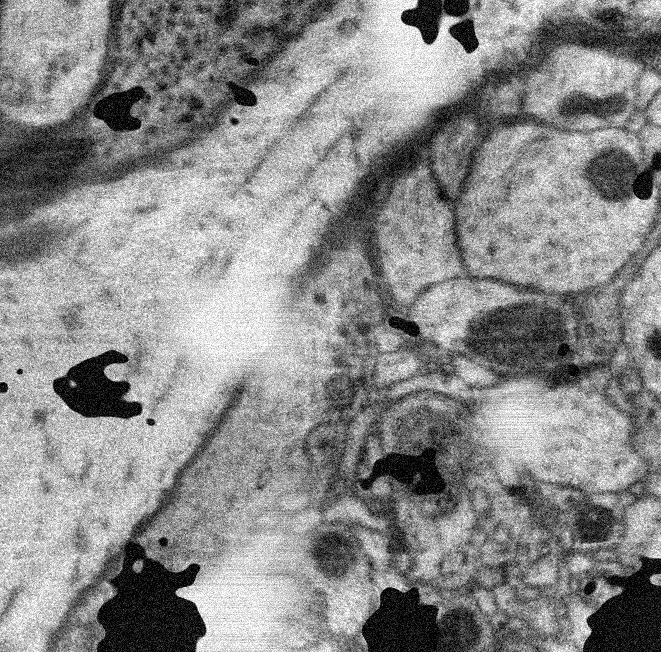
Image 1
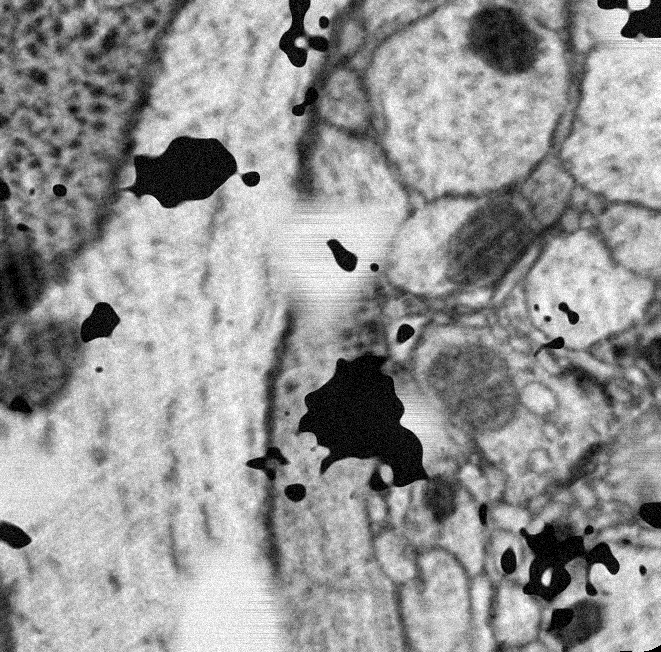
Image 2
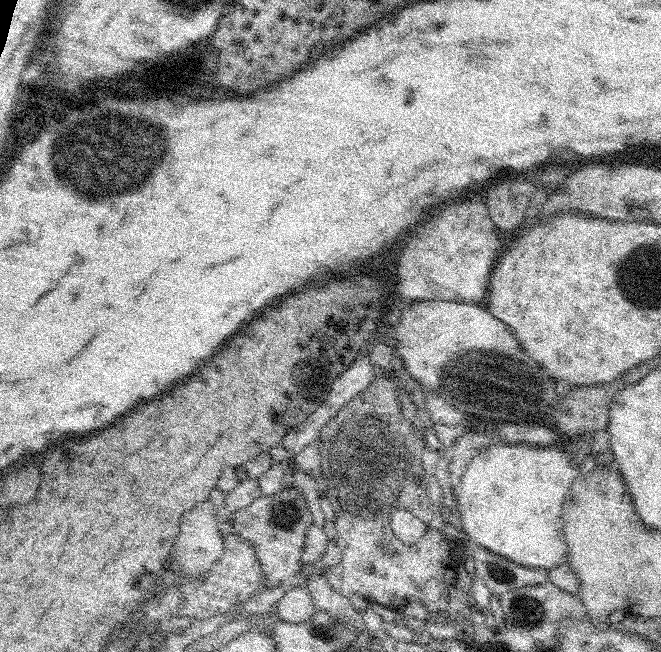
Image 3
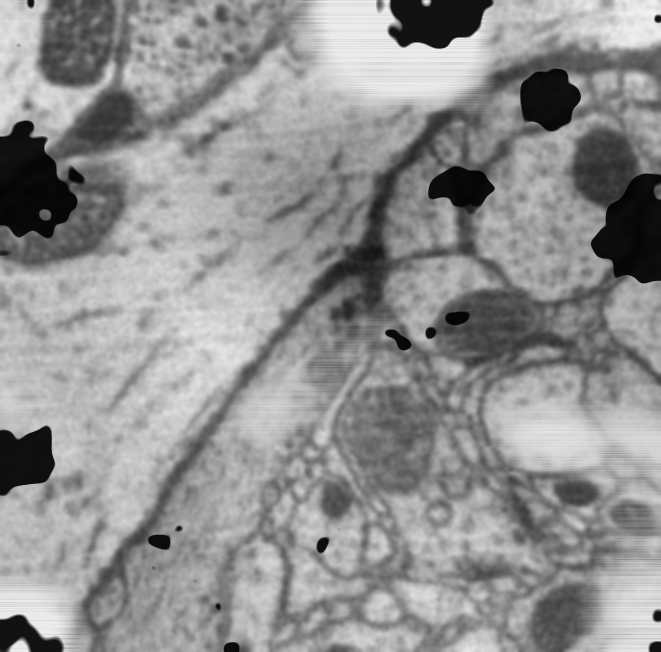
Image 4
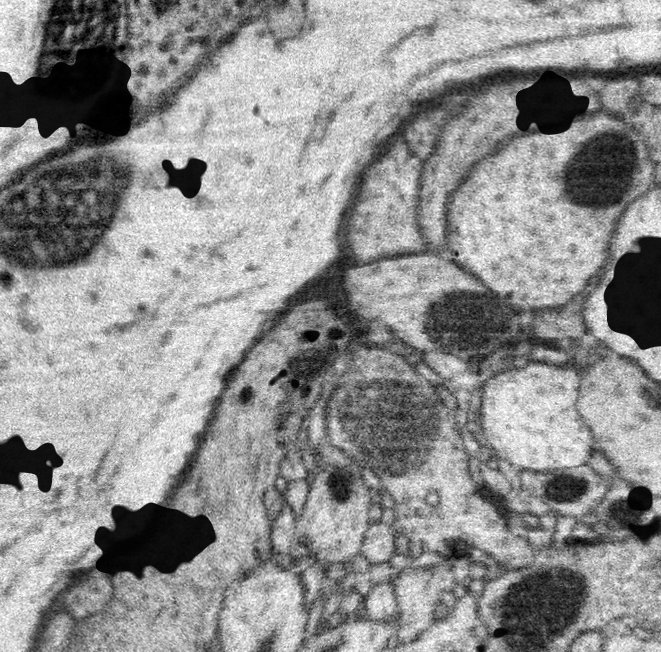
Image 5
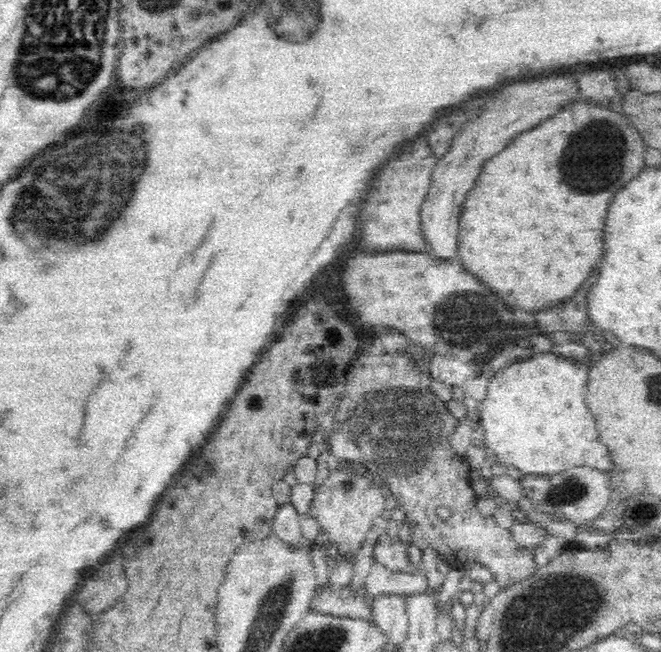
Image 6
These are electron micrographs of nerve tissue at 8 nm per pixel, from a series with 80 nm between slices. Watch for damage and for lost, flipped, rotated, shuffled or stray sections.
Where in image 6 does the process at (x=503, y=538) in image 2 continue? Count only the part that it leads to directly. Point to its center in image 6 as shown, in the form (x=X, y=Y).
(x=390, y=613)

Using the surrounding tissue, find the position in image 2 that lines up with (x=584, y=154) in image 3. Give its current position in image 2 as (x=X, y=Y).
(x=350, y=3)

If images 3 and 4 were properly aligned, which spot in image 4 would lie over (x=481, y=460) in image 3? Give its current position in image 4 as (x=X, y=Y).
(x=497, y=397)

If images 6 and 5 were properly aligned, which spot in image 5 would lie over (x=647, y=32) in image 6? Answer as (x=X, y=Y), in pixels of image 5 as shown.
(x=658, y=43)

